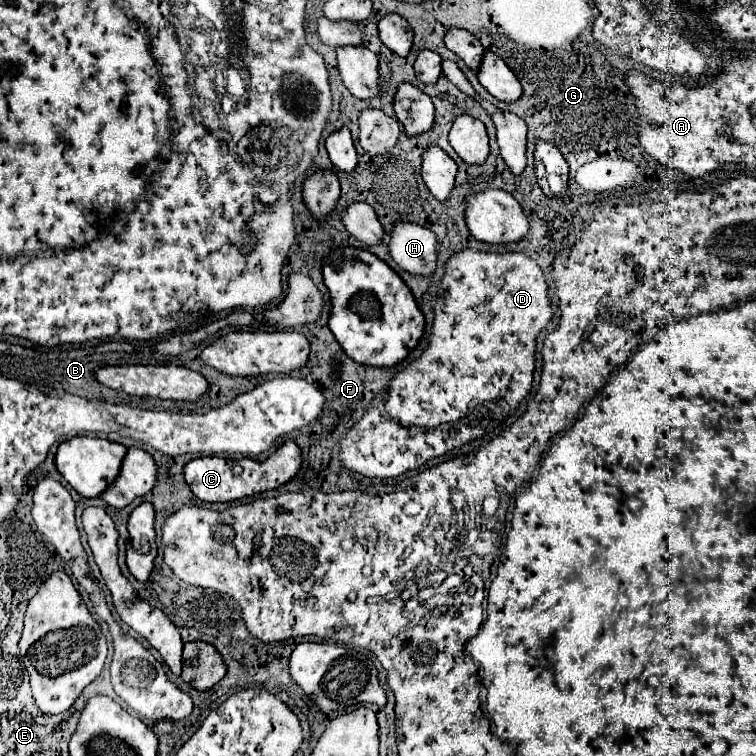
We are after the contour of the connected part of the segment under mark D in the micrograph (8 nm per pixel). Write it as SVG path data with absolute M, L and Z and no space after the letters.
M462 250L448 260L440 290L440 298L434 304L430 346L390 380L386 396L376 396L364 418L340 440L344 466L362 476L394 478L482 438L490 424L516 410L532 388L536 338L554 318L548 284L540 266L524 254Z

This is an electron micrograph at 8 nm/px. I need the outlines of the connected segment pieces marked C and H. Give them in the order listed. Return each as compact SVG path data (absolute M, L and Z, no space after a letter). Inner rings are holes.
M286 440L268 460L256 462L250 458L242 458L238 462L226 460L220 456L210 456L210 458L194 458L184 466L184 478L190 490L194 492L196 498L204 502L232 502L238 498L254 496L266 490L274 490L286 482L290 482L302 466L302 450L294 440ZM238 464L242 468L240 474L234 474L232 466Z
M398 222L388 248L396 264L414 276L430 276L436 270L436 234L424 226Z

